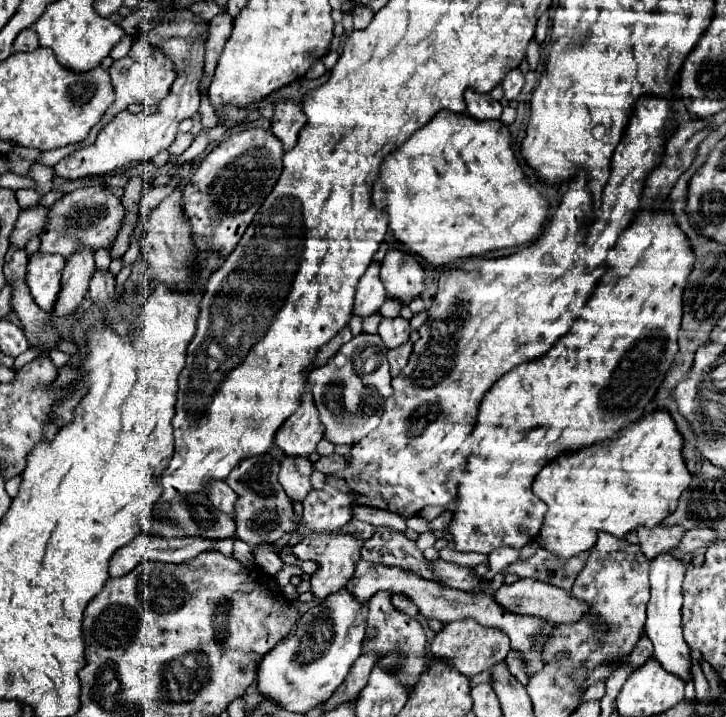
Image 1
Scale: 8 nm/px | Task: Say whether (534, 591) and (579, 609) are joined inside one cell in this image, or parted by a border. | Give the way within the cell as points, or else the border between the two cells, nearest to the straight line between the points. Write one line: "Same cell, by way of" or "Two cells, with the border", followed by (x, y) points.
Same cell, by way of (556, 602)

